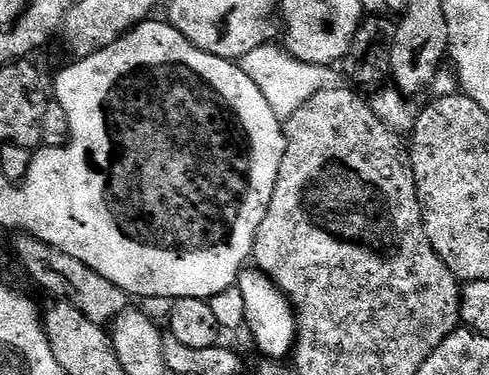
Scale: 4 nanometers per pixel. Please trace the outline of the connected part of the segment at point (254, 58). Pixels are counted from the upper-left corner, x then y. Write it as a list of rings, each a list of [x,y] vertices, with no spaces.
[[[277,44],[260,46],[247,52],[247,56],[239,60],[239,65],[243,72],[247,72],[247,76],[251,76],[251,80],[255,80],[259,92],[263,92],[267,99],[267,104],[271,104],[271,112],[275,112],[275,116],[282,120],[295,116],[295,112],[299,112],[299,108],[303,108],[303,104],[311,100],[311,96],[330,89],[337,78],[336,69],[307,64],[298,58],[292,58],[288,50]]]

